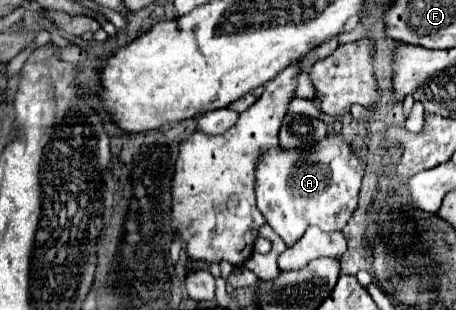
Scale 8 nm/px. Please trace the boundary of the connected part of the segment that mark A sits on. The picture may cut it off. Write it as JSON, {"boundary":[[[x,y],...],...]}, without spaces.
{"boundary":[[[325,136],[323,140],[315,142],[307,150],[299,148],[269,148],[259,156],[257,168],[255,168],[255,194],[257,194],[257,208],[265,216],[267,224],[285,240],[287,246],[293,246],[309,226],[317,226],[327,232],[341,231],[349,222],[351,214],[359,206],[359,192],[361,192],[361,180],[365,174],[365,164],[357,156],[357,152],[351,148],[351,144],[341,136]]]}

